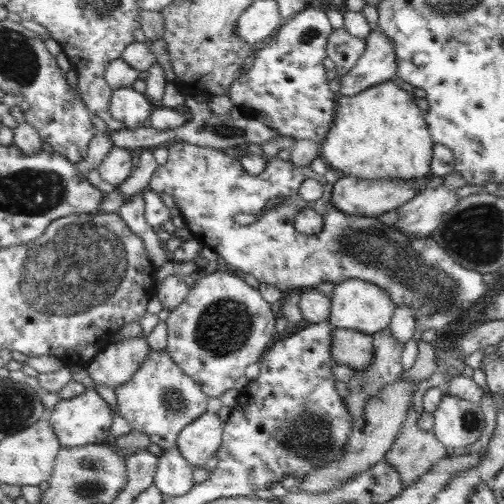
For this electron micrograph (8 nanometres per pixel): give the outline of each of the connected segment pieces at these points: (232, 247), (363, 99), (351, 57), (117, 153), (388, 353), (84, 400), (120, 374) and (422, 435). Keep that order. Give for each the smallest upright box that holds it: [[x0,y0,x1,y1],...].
[[149,141,487,334],[318,81,433,181],[325,28,365,74],[97,147,134,188],[342,326,403,421],[47,387,116,448],[85,333,151,389],[383,402,446,489]]

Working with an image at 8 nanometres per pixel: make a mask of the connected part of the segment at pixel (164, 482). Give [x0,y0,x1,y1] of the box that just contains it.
[154,448,195,497]

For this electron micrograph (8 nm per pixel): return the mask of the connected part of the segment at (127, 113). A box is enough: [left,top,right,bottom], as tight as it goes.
[109,87,154,129]

